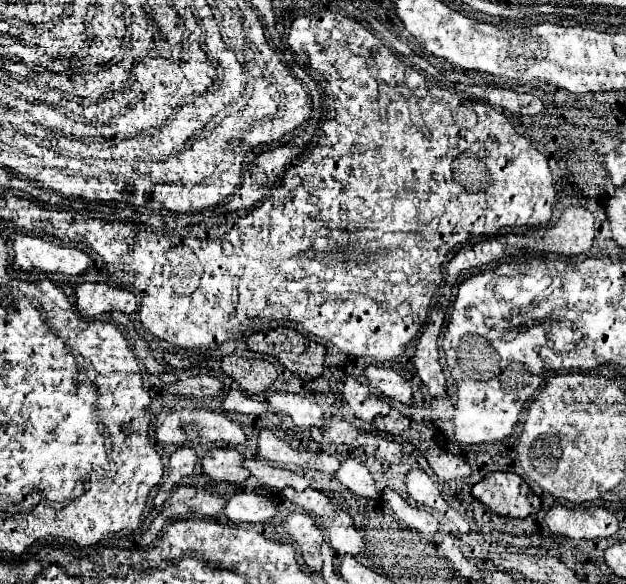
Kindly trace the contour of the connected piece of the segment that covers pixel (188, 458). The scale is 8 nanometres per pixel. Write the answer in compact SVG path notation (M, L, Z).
M179 447L169 457L169 475L167 475L167 481L175 485L179 479L191 475L193 469L195 469L195 465L197 465L195 451L189 449L189 447Z

